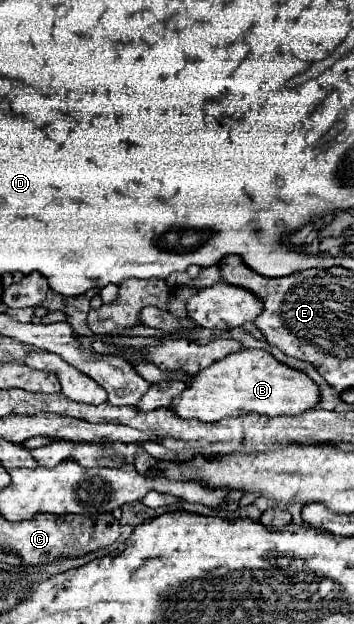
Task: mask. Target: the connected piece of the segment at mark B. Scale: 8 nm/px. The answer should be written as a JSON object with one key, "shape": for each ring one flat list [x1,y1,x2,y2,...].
{"shape":[[243,349,207,369,201,369,197,377,193,377,187,391,175,399,171,409,183,419,201,419,213,423,243,413,259,413,269,417,301,415,315,409,319,401,319,385,307,373,279,363,265,349]]}

